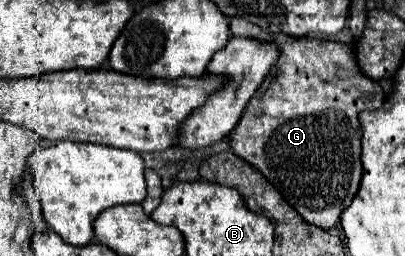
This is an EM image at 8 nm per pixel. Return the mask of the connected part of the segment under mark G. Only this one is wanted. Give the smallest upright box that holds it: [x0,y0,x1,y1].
[230,20,384,228]

